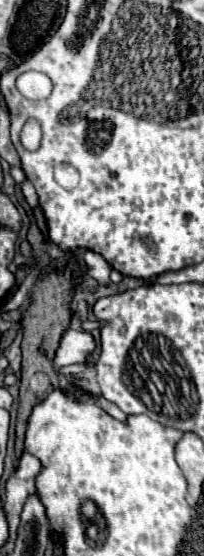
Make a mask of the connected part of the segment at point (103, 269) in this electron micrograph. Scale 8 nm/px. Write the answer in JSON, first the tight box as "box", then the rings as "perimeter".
{"box":[85,251,111,285],"perimeter":[[[87,251],[85,253],[85,263],[87,263],[87,273],[97,279],[101,285],[109,285],[109,273],[111,273],[111,267],[109,263],[99,255],[99,253],[93,253],[93,251]]]}

